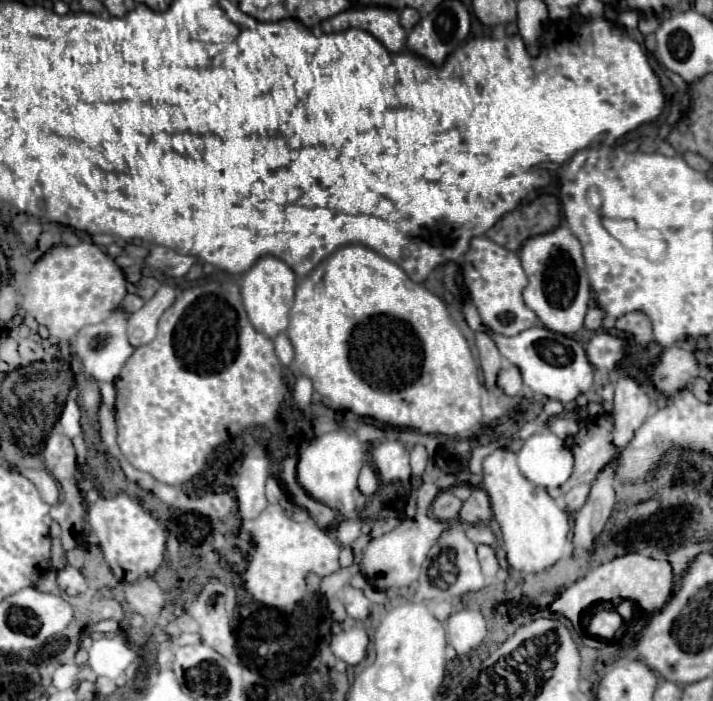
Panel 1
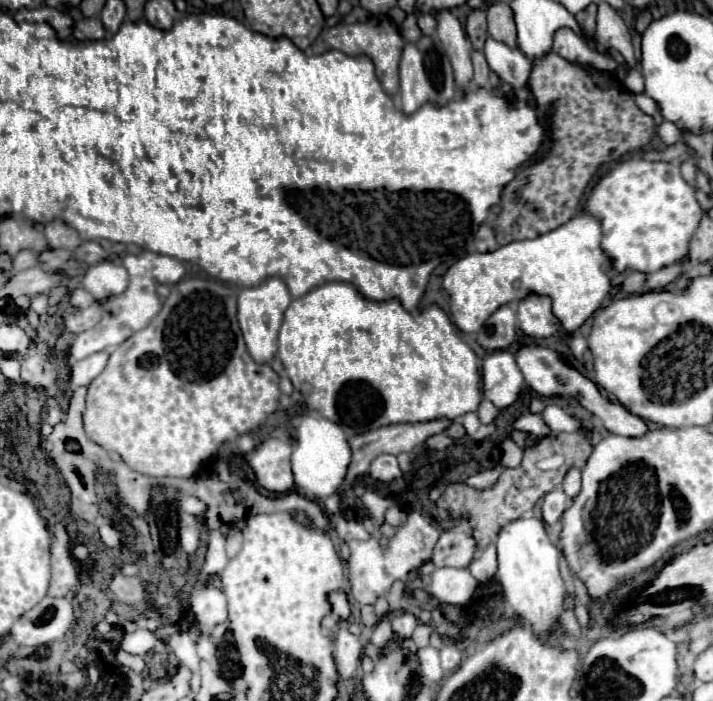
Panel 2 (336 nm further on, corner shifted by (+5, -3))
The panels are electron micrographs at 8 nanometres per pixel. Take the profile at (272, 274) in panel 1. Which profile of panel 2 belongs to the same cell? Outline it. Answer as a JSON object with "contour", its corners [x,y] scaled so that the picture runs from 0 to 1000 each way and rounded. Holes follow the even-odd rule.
{"contour":[[[380,395],[380,398],[369,401],[366,407],[346,409],[335,418],[332,455],[335,455],[341,484],[346,489],[346,501],[352,504],[358,518],[369,521],[369,518],[383,515],[383,509],[388,504],[388,475],[391,475],[391,466],[397,461],[397,447],[403,442],[405,432],[408,432],[408,418],[391,395]]]}

